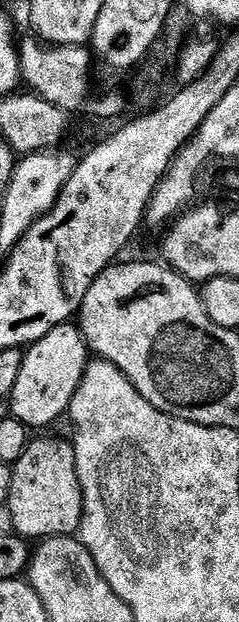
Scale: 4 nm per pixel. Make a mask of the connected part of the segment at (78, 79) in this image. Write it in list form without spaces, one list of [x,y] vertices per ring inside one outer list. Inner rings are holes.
[[[37,38],[22,40],[18,45],[18,61],[22,71],[22,84],[25,85],[33,95],[39,96],[44,102],[52,102],[52,106],[62,108],[68,114],[74,114],[77,108],[86,104],[86,95],[90,92],[90,64],[92,68],[92,52],[86,46],[44,46],[43,41]]]

